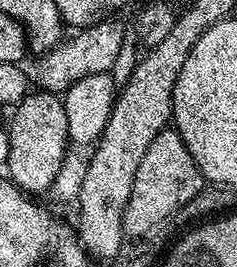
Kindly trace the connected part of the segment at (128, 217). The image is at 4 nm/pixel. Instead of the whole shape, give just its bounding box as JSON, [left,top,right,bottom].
[124,127,205,239]

